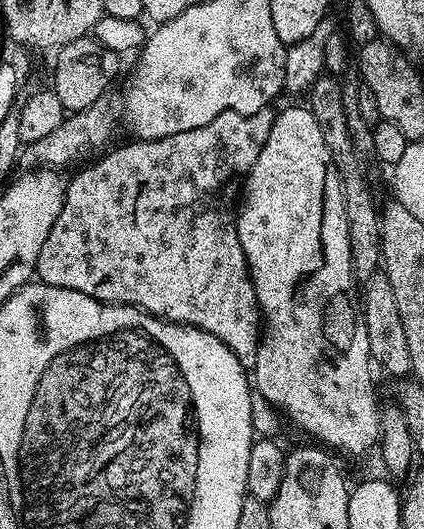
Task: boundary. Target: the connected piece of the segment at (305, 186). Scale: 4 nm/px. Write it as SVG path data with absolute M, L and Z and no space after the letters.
M300 104L300 106L288 106L284 111L279 111L276 114L274 124L270 128L270 136L266 140L266 144L262 148L262 152L258 152L258 160L254 160L254 164L250 168L250 172L243 179L242 182L242 197L238 202L238 209L236 212L236 227L238 228L238 240L244 249L244 255L248 261L248 274L252 278L254 284L254 292L256 293L256 304L260 308L262 315L262 333L260 335L260 347L258 348L258 356L256 357L256 364L254 367L254 386L262 396L266 398L271 406L275 406L280 411L285 419L288 418L292 422L297 422L302 429L308 434L313 434L317 443L323 444L325 447L331 448L333 451L345 450L348 454L364 454L368 449L375 447L380 440L380 420L382 417L381 407L376 407L376 386L372 383L372 374L368 371L370 367L370 355L368 352L368 337L366 336L366 328L362 324L358 324L358 319L362 314L362 306L358 301L358 283L356 274L352 271L352 261L350 260L350 228L346 224L346 204L342 196L342 184L338 180L338 172L334 168L334 160L330 160L330 148L326 148L326 140L322 128L318 128L318 120L314 120L312 111L308 109L307 105Z

